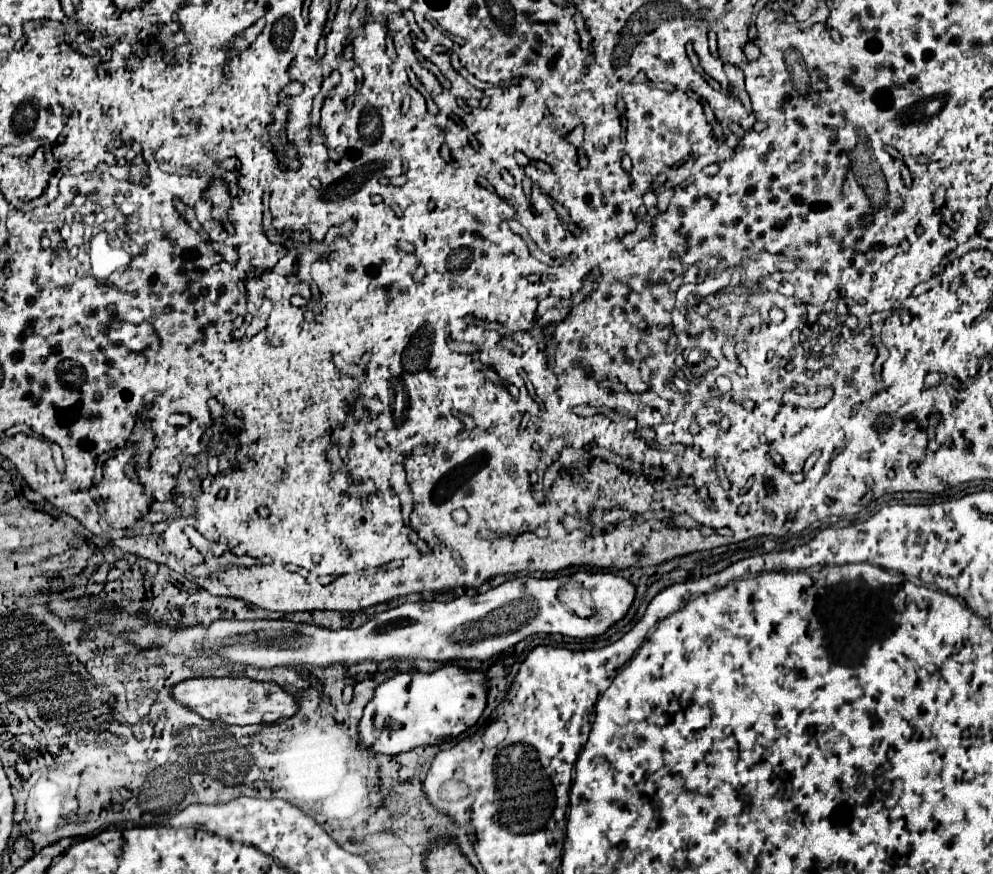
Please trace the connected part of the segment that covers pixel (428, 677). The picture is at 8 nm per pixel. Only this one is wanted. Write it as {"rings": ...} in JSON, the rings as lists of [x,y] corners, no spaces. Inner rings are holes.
{"rings":[[[444,666],[432,674],[420,674],[416,670],[396,674],[382,682],[376,688],[374,698],[366,704],[358,722],[358,742],[366,750],[388,756],[410,752],[426,744],[440,744],[474,726],[482,716],[484,706],[486,682],[480,672]]]}

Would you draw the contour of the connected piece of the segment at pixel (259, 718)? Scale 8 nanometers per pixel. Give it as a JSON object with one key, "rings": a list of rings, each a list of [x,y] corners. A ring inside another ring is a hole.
{"rings":[[[192,678],[172,686],[172,698],[194,710],[206,720],[224,724],[272,724],[290,718],[296,712],[296,702],[290,694],[272,682],[256,682],[250,678]]]}

